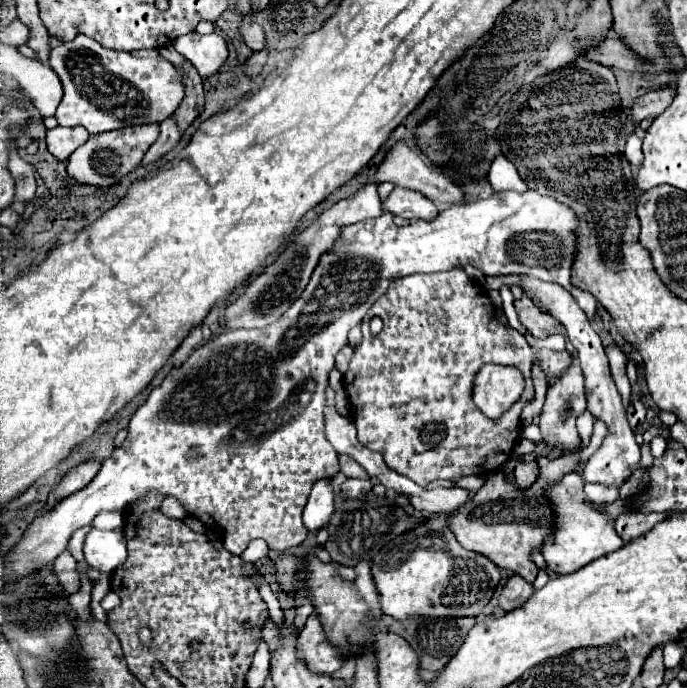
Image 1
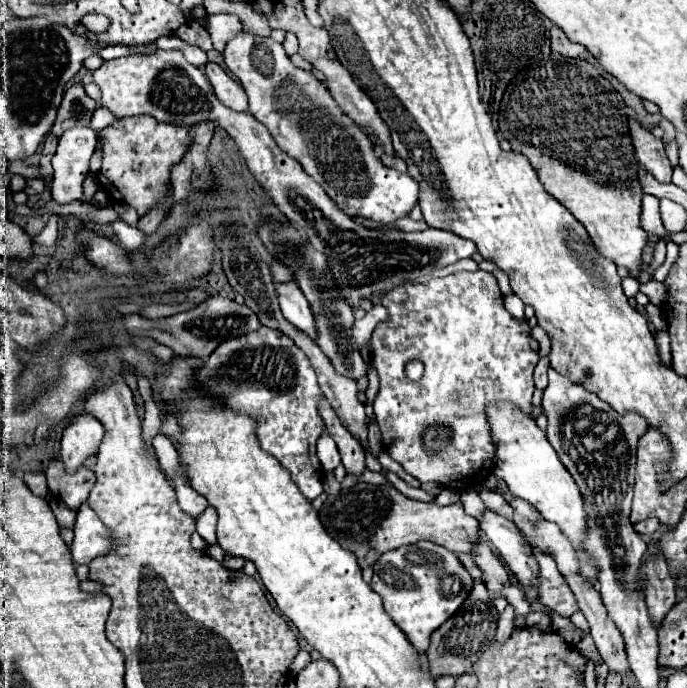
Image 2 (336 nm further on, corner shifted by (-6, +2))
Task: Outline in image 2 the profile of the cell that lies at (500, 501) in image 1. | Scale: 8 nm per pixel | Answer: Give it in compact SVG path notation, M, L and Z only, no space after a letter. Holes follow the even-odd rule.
M358 482L348 490L328 496L318 514L328 534L336 534L340 544L350 544L350 552L356 554L362 568L372 566L384 552L418 540L430 540L456 554L472 552L480 542L478 520L468 516L460 502L444 508L436 502L416 502L398 492L390 482L382 486Z

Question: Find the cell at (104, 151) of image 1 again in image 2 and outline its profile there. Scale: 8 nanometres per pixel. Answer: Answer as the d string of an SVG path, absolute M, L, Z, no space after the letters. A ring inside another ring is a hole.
M126 118L106 126L98 136L102 140L102 168L96 176L98 184L102 184L114 200L120 196L120 200L138 214L162 202L168 188L168 170L184 156L188 146L188 128L168 126L154 118Z

